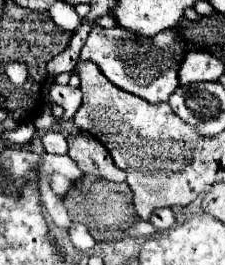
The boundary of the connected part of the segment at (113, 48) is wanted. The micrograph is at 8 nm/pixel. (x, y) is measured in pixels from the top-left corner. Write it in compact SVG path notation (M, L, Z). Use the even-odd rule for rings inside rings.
M96 25L82 47L80 61L96 63L116 87L130 91L150 103L160 103L168 101L170 93L180 85L178 69L190 49L192 45L186 43L186 39L182 39L174 29L166 29L154 37L138 37L122 27L104 29Z

